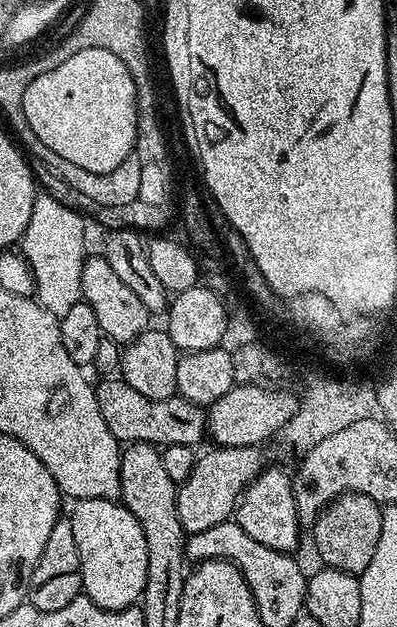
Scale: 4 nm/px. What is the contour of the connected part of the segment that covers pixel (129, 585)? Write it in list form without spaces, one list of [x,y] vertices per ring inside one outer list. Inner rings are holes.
[[[79,499],[73,507],[74,512],[69,512],[68,518],[72,533],[76,536],[76,550],[80,552],[83,592],[105,611],[135,606],[141,600],[148,577],[148,544],[144,541],[144,529],[140,529],[140,521],[136,521],[136,517],[132,517],[132,513],[121,502],[113,499]]]

